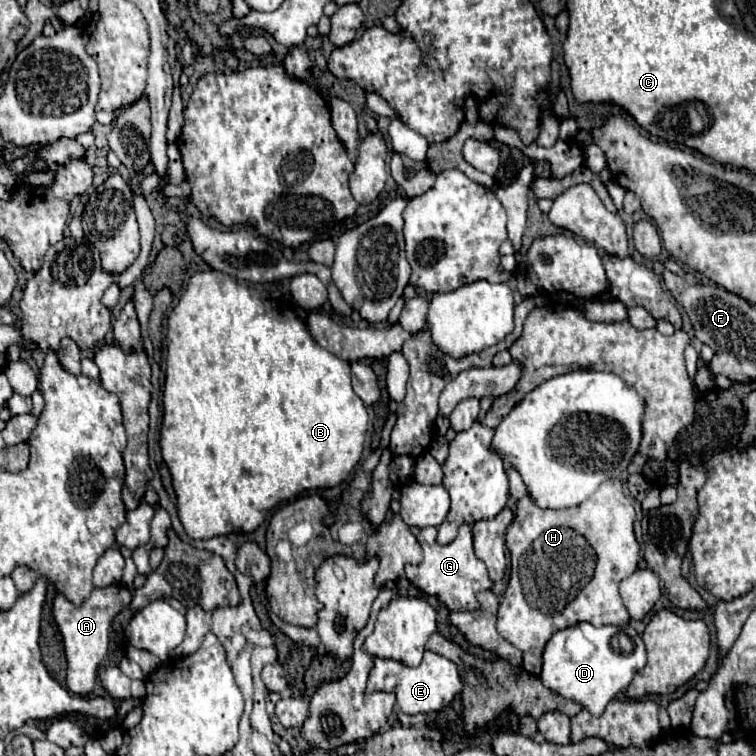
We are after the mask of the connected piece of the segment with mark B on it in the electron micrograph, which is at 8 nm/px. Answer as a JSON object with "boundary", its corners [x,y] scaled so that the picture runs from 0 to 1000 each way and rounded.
{"boundary":[[[274,357],[253,365],[245,389],[221,418],[221,474],[218,474],[221,489],[218,489],[218,513],[216,513],[216,558],[213,558],[210,590],[213,590],[216,608],[224,616],[229,632],[239,693],[245,704],[258,714],[274,714],[282,709],[316,706],[316,704],[335,704],[351,690],[351,685],[358,677],[364,677],[380,664],[393,661],[398,653],[448,643],[467,624],[467,619],[475,614],[480,603],[488,548],[480,529],[464,513],[464,481],[425,460],[409,442],[403,423],[398,423],[390,410],[380,410],[377,402],[361,407],[356,402],[364,402],[364,397],[353,397],[353,407],[351,407],[351,394],[335,378],[316,376],[295,360]]]}

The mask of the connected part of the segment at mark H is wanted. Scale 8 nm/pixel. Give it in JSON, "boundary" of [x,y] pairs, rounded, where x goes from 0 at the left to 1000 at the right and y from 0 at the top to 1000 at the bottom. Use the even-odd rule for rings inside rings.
{"boundary":[[[813,632],[800,635],[787,648],[787,653],[782,653],[774,664],[755,672],[716,675],[702,664],[700,656],[692,656],[687,661],[681,688],[671,698],[668,710],[669,725],[676,730],[676,767],[663,794],[657,833],[668,847],[692,860],[692,884],[700,892],[716,892],[718,860],[734,836],[761,828],[766,823],[782,823],[784,828],[832,825],[835,817],[821,796],[819,772],[843,754],[845,743],[845,720],[837,706],[837,688],[840,675],[835,664],[827,659],[821,638]]]}

